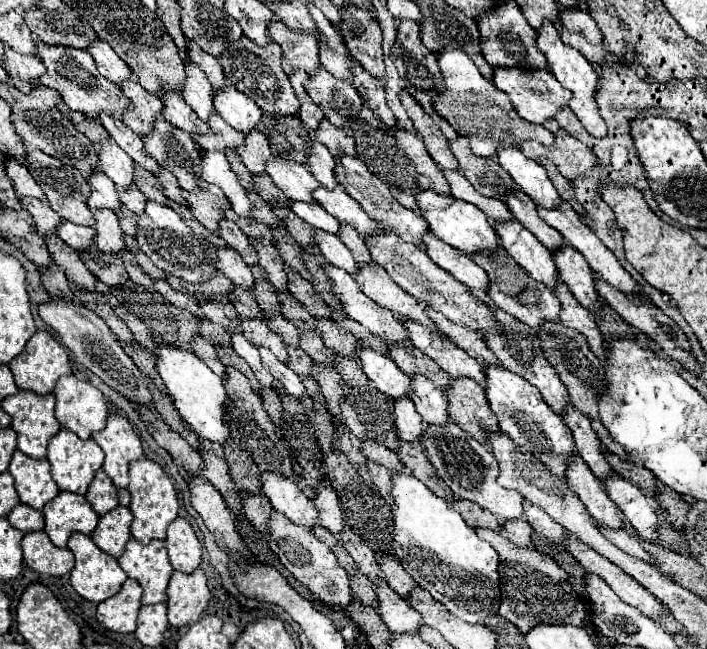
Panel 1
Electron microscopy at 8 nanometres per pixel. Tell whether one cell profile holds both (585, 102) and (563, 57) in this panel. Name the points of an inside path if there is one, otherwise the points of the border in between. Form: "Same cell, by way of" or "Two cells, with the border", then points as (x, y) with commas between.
Same cell, by way of (575, 75)

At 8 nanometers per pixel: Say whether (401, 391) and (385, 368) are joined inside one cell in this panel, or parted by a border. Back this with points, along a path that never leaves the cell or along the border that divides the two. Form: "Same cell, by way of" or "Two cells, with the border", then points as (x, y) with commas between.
Same cell, by way of (395, 380)

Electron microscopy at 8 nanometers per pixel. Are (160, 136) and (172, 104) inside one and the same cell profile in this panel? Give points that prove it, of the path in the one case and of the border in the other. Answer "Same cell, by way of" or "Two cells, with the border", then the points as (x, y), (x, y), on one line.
Two cells, with the border (162, 116), (169, 123), (175, 125), (175, 127), (191, 134)

